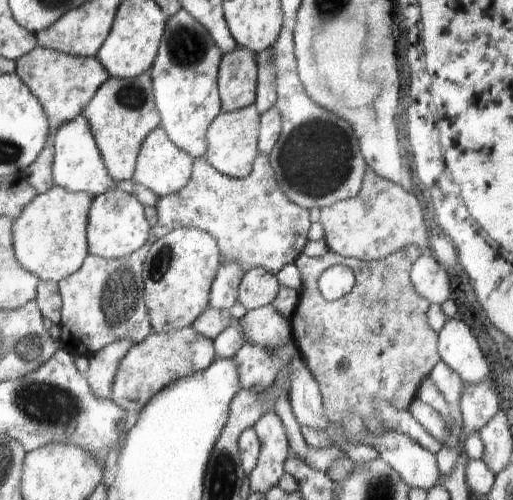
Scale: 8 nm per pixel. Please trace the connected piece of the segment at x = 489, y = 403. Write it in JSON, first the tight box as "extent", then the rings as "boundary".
{"extent":[458,377,497,430],"boundary":[[[489,377],[479,383],[463,382],[458,401],[464,430],[480,430],[497,413],[497,393]]]}

